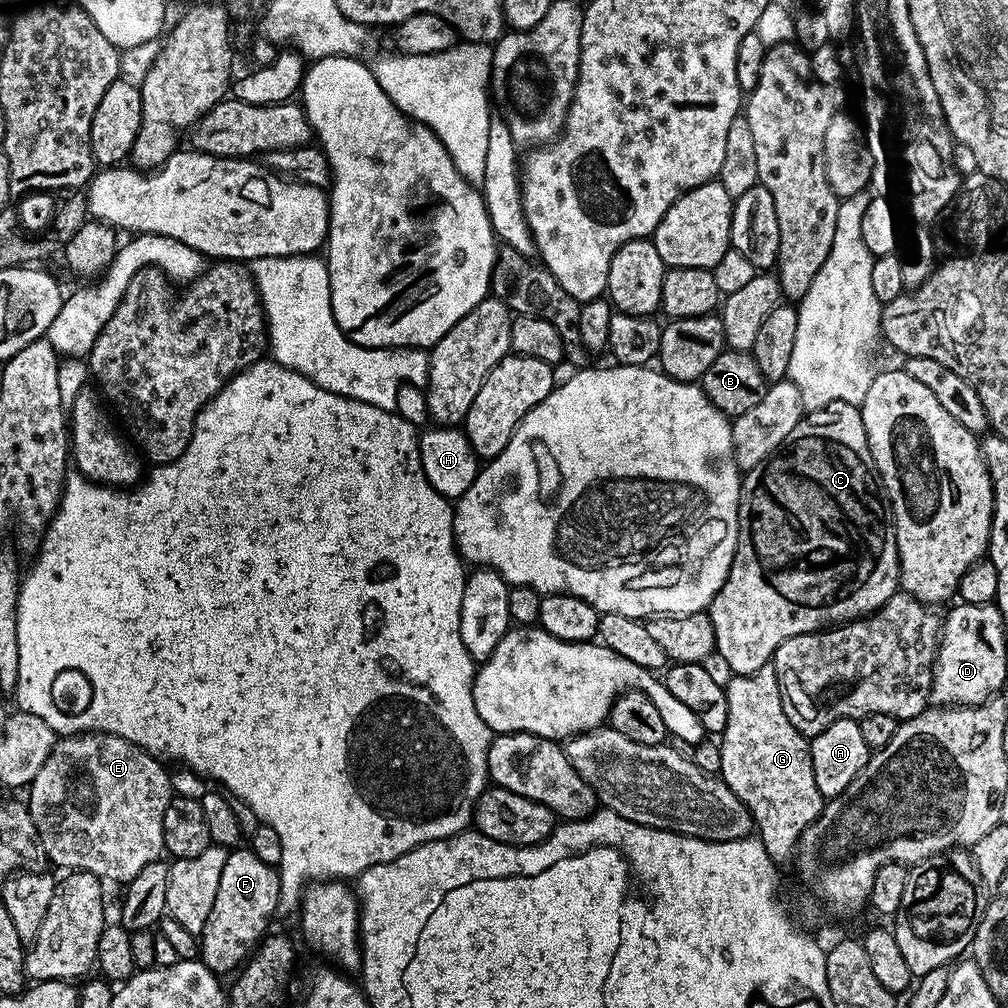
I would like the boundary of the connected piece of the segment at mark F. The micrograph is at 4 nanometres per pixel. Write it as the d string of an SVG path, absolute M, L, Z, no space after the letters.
M240 846L229 851L226 866L222 866L222 878L218 881L218 895L214 897L210 918L206 918L206 926L198 937L199 959L217 974L235 973L256 951L269 931L268 923L272 916L277 915L279 901L279 871L273 865L262 862L262 858L258 858L251 847Z

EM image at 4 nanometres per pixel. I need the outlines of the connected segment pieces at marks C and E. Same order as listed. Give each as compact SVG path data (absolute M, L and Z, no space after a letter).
M842 401L830 402L822 409L818 409L816 412L807 413L806 418L801 419L798 426L794 426L794 430L790 430L790 434L787 438L780 443L780 447L768 457L764 463L747 469L743 473L742 483L740 485L740 505L738 506L738 518L740 519L740 533L738 534L738 542L736 543L736 553L734 554L734 562L730 566L728 571L728 580L718 590L718 594L714 594L714 598L709 602L706 609L710 622L714 626L714 638L716 639L716 652L722 654L722 658L726 658L726 663L730 665L730 670L737 676L752 676L758 670L769 667L770 661L775 657L776 648L782 646L782 642L786 642L786 638L794 638L795 636L801 636L807 632L819 632L827 629L829 626L839 626L845 622L851 622L857 618L863 618L871 613L877 612L880 607L887 602L887 600L893 596L894 593L900 588L900 559L896 553L896 529L894 527L894 521L890 515L889 505L886 503L885 493L882 491L882 485L880 483L880 473L876 470L876 463L872 457L872 451L868 445L868 439L866 438L866 426L862 422L862 414L859 407L847 404Z
M77 732L57 739L54 750L46 758L45 764L42 765L42 770L38 770L38 774L26 789L28 817L34 822L34 826L38 830L43 855L48 855L58 867L64 868L63 870L92 872L105 881L121 880L121 882L134 879L143 868L150 866L150 862L161 859L165 855L164 839L162 838L162 817L165 816L166 806L170 806L174 795L169 769L166 770L163 766L165 767L157 757L153 756L145 748L139 748L134 742L109 732Z

